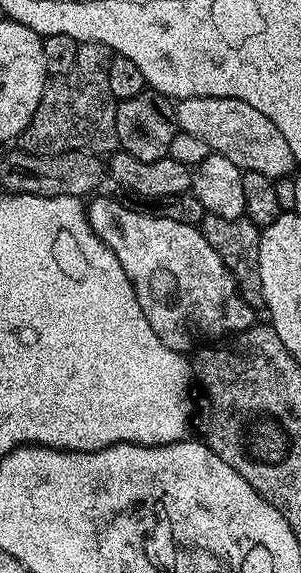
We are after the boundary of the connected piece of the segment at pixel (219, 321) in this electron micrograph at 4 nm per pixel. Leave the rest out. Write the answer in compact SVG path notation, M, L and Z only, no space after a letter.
M99 196L87 201L88 224L122 262L146 322L170 350L188 354L257 323L257 309L245 304L244 297L238 294L236 279L197 225L174 222L163 214L147 216L108 196Z

